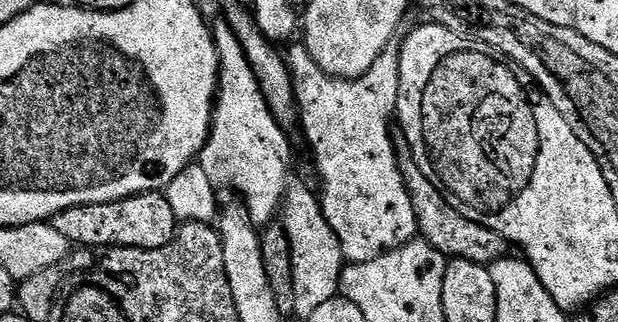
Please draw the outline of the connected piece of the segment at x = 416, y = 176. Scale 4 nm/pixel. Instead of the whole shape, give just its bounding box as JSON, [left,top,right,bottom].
[395,136,510,267]

